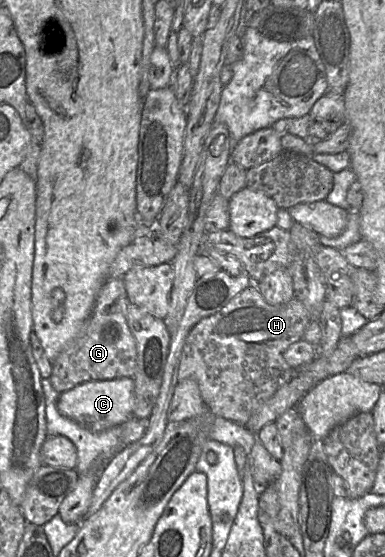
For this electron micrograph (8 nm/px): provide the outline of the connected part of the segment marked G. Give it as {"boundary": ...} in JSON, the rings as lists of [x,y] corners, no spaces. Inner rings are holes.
{"boundary":[[[122,278],[105,281],[97,294],[92,313],[80,333],[51,362],[52,373],[49,379],[57,392],[68,391],[87,381],[134,376],[137,347],[125,316],[128,301]]]}

